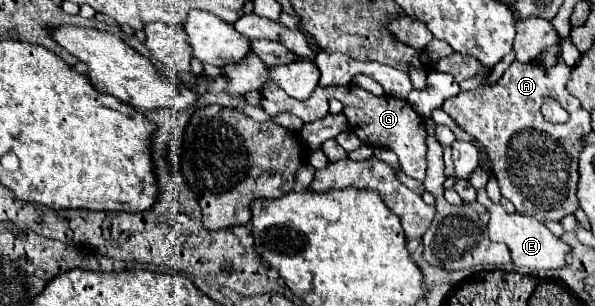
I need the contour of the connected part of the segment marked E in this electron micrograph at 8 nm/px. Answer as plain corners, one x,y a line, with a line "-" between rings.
493,202
487,204
487,210
491,214
491,220
487,224
489,238
493,242
503,242
509,252
511,260
517,268
529,268
529,270
543,270
543,268
563,268
565,266
565,254
569,252
569,246
561,242
561,238
553,236
539,220
523,216
523,214
505,214
505,210

